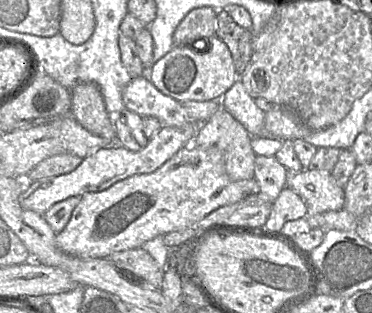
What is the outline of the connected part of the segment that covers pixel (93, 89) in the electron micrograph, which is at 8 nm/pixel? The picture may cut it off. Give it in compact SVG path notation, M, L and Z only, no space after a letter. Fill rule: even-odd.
M83 82L71 90L70 114L88 131L100 137L117 142L114 119L108 113L104 97L97 83Z

